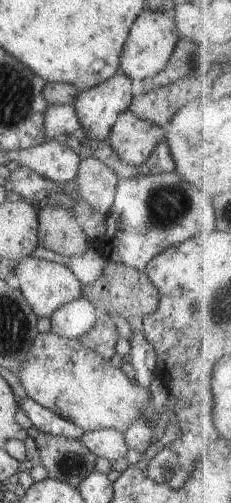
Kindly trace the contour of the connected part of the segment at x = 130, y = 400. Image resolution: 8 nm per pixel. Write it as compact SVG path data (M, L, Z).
M52 331L36 334L32 342L32 350L28 352L16 376L25 389L27 397L35 400L44 408L56 412L67 421L72 421L72 424L85 431L112 429L124 434L140 416L149 415L147 411L151 403L151 393L148 388L142 388L136 382L136 378L134 380L127 378L121 368L116 368L110 360L86 348L79 339L68 340Z

